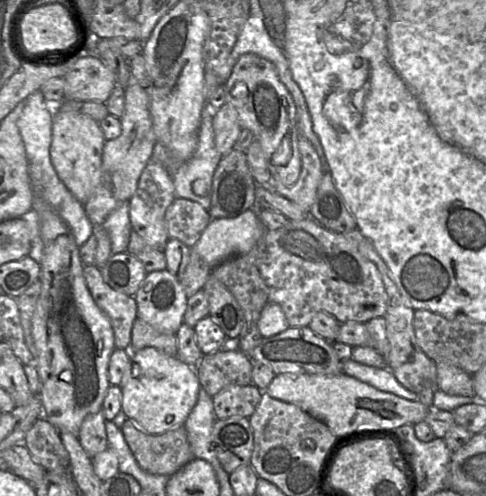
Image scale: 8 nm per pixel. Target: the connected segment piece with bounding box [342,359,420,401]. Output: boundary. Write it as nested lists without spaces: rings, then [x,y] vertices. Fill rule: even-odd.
[[[353,359],[342,361],[343,373],[365,382],[378,390],[395,394],[409,401],[420,401],[419,395],[405,388],[388,369],[367,366]]]

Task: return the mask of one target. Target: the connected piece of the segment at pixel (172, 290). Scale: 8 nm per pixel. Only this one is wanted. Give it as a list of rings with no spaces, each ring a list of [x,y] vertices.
[[[168,270],[146,275],[134,295],[137,317],[156,330],[176,335],[187,308],[187,296],[181,282]]]

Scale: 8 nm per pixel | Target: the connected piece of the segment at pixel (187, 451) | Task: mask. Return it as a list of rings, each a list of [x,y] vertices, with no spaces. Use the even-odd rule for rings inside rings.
[[[126,419],[121,431],[138,465],[150,474],[172,476],[195,458],[184,426],[152,435]]]

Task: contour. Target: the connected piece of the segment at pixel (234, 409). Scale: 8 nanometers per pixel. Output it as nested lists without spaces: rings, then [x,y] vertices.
[[[229,385],[212,397],[216,419],[249,418],[257,408],[262,390],[255,385]]]

